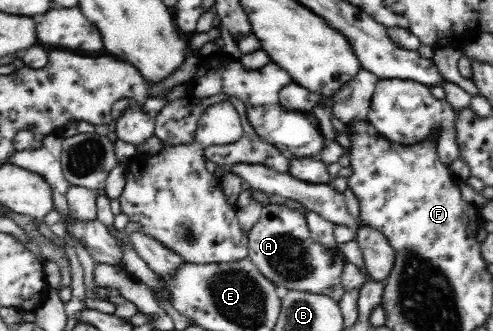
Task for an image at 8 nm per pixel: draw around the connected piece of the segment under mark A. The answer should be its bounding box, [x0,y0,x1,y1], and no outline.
[247,204,347,297]

